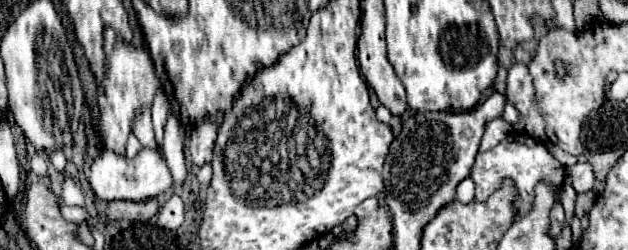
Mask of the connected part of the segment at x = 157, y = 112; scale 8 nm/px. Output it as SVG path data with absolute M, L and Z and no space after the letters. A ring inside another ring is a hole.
M158 90L152 102L152 124L154 124L154 132L156 132L156 142L162 146L162 138L164 138L164 126L168 116L172 114L170 110L170 102L164 94L164 90Z

